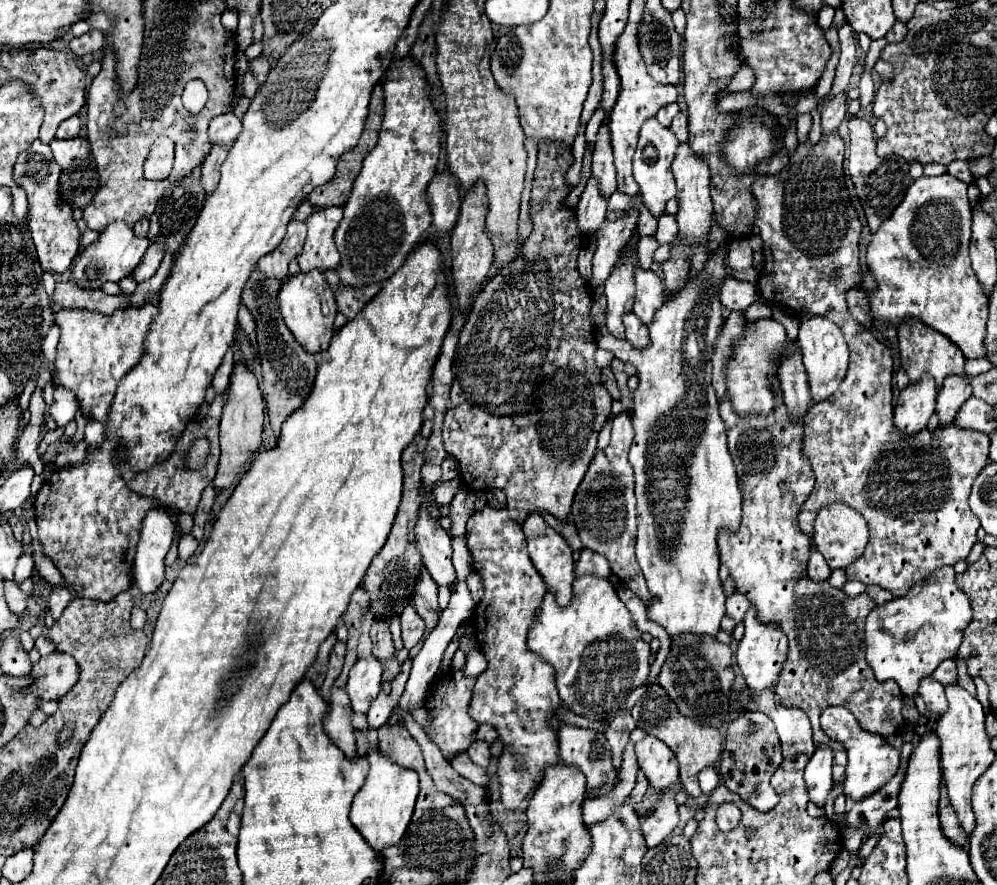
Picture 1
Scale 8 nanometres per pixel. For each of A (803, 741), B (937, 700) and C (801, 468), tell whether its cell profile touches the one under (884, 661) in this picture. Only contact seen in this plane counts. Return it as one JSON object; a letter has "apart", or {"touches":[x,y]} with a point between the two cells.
{"A":"apart","B":{"touches":[920,680]},"C":{"touches":[870,666]}}

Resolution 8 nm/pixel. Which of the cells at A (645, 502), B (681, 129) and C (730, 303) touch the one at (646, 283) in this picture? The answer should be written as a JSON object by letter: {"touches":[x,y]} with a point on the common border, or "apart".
{"A":{"touches":[657,309]},"B":"apart","C":"apart"}

